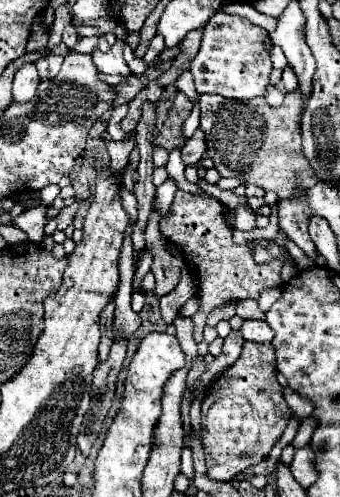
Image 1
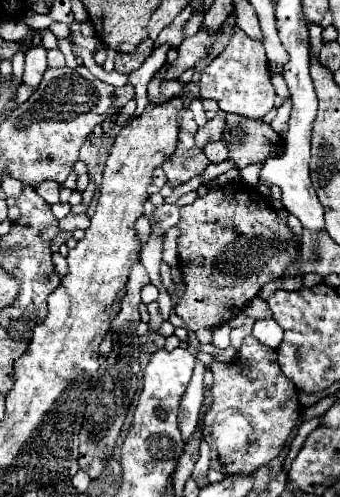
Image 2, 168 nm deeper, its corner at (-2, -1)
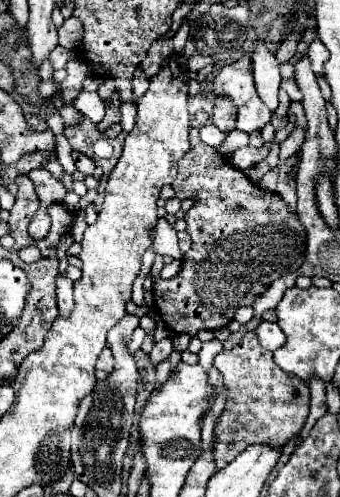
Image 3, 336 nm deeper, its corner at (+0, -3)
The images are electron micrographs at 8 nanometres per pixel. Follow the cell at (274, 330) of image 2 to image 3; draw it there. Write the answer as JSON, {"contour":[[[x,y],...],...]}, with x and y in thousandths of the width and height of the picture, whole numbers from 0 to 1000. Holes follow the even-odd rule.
{"contour":[[[771,646],[771,650],[759,654],[759,662],[753,662],[753,674],[759,674],[765,694],[771,694],[776,702],[788,702],[788,706],[818,702],[818,698],[841,686],[841,678],[829,674],[829,662],[824,662],[812,650],[782,650],[782,646]]]}

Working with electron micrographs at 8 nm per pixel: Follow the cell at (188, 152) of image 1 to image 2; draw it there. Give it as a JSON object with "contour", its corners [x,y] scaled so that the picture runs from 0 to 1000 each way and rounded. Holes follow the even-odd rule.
{"contour":[[[647,223],[629,239],[618,239],[594,260],[582,260],[576,268],[576,292],[600,296],[612,284],[641,284],[653,280],[659,268],[659,252],[665,252],[665,227]]]}

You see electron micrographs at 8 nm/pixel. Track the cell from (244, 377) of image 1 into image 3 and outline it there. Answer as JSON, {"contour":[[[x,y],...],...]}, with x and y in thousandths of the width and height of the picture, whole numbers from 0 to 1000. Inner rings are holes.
{"contour":[[[724,670],[712,690],[700,690],[688,702],[656,704],[629,722],[629,738],[653,751],[659,775],[665,775],[665,819],[641,839],[641,851],[629,859],[629,932],[635,944],[659,944],[712,903],[729,895],[800,895],[800,899],[829,899],[853,883],[865,883],[900,839],[906,839],[906,819],[912,819],[912,783],[906,775],[862,755],[841,755],[829,742],[812,738],[800,710],[788,702],[771,702],[753,686],[747,670]]]}

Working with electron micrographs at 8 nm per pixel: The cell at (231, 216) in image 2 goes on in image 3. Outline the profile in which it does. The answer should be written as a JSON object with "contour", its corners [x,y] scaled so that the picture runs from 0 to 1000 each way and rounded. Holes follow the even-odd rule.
{"contour":[[[576,256],[559,260],[559,292],[559,304],[547,304],[524,324],[518,360],[503,374],[529,402],[547,396],[582,400],[582,408],[541,433],[547,467],[565,481],[565,501],[541,513],[535,541],[518,557],[497,563],[456,559],[453,602],[465,630],[512,670],[559,670],[571,678],[594,662],[629,666],[665,658],[688,642],[688,626],[700,618],[747,610],[747,594],[782,586],[806,561],[871,545],[888,533],[900,509],[900,465],[818,388],[765,380],[712,344],[676,336],[665,316],[635,308],[618,292],[594,288]]]}

